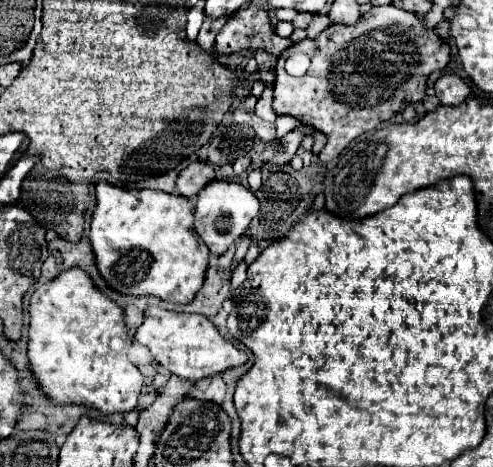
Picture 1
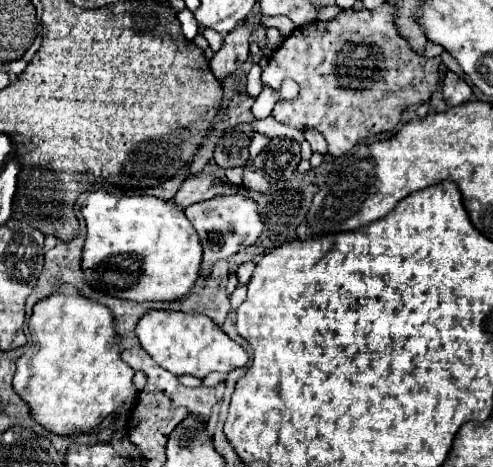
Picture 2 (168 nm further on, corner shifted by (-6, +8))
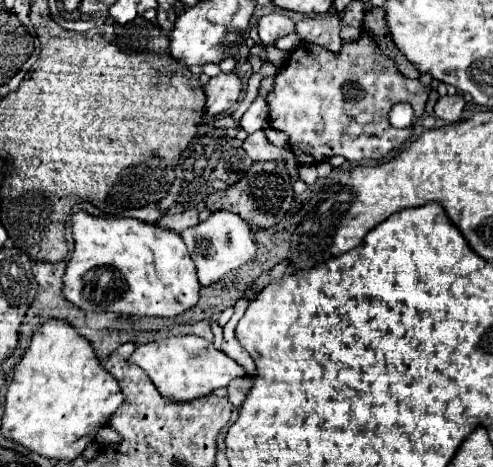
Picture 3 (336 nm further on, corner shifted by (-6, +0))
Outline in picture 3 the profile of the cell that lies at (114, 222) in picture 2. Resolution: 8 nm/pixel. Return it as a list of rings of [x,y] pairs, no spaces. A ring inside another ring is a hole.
[[[84,210],[72,216],[74,254],[64,274],[64,296],[84,312],[114,312],[122,316],[178,316],[198,302],[198,278],[190,252],[180,234],[138,218],[102,218]]]

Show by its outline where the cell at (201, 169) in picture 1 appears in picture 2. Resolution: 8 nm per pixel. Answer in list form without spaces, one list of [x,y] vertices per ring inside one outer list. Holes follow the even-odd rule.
[[[198,174],[198,176],[188,176],[182,184],[182,188],[178,190],[178,194],[174,196],[174,204],[178,208],[188,208],[190,204],[196,202],[204,202],[208,198],[214,198],[218,194],[234,194],[234,192],[244,192],[242,186],[232,186],[232,184],[222,184],[220,180],[216,180],[214,176],[206,176],[206,174]]]

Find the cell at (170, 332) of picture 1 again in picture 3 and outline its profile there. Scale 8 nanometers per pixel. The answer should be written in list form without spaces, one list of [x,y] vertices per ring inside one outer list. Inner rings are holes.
[[[194,334],[166,336],[156,342],[142,344],[130,358],[134,360],[134,364],[148,372],[160,394],[172,400],[194,400],[200,396],[208,396],[216,388],[226,388],[232,378],[244,376],[244,368],[236,360],[232,360],[222,350],[216,350],[202,336]]]

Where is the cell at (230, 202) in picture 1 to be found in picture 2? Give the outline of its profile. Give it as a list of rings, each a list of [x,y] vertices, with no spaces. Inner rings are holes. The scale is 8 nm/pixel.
[[[240,194],[232,196],[216,196],[212,200],[192,204],[186,208],[186,218],[196,228],[200,240],[202,240],[202,276],[208,278],[212,274],[212,268],[218,260],[224,260],[236,252],[240,252],[244,246],[256,244],[264,224],[258,216],[256,202],[250,198],[244,198]]]

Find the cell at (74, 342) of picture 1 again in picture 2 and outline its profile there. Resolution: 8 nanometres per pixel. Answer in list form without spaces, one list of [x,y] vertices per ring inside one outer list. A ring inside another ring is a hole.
[[[52,294],[34,306],[28,326],[30,326],[32,346],[16,362],[12,388],[28,404],[32,420],[36,420],[44,430],[56,436],[88,434],[122,404],[126,402],[134,404],[136,400],[136,388],[132,384],[134,370],[120,360],[118,352],[120,344],[114,332],[112,312],[106,306],[82,298],[80,294],[74,296]]]

